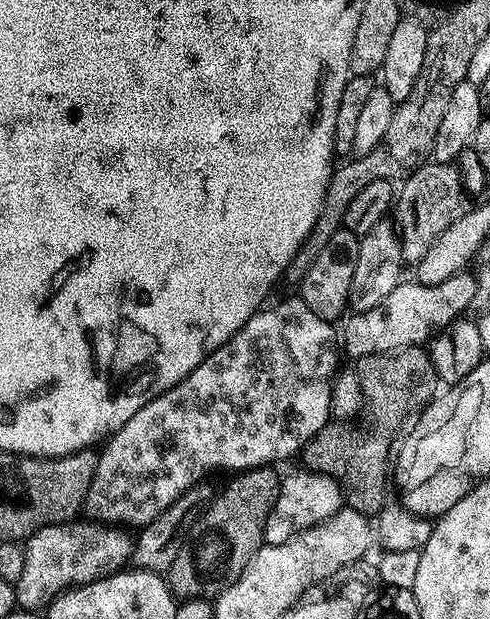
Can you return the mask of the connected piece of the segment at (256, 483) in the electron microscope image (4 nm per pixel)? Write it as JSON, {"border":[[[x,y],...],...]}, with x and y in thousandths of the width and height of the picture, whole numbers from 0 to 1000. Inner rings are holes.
{"border":[[[559,754],[516,756],[482,769],[486,772],[463,787],[461,798],[455,803],[439,801],[427,821],[410,830],[414,835],[404,848],[404,880],[412,887],[365,885],[359,903],[343,924],[343,943],[365,966],[404,968],[414,961],[429,961],[420,958],[433,956],[435,960],[476,943],[492,929],[500,913],[539,874],[543,834],[555,826],[559,808],[567,803],[571,764],[565,764],[563,758]]]}

